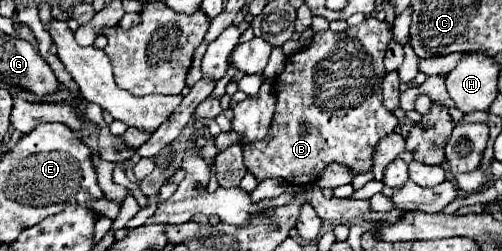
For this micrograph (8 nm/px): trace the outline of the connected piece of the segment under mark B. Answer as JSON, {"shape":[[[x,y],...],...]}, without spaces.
{"shape":[[[367,17],[359,25],[353,25],[341,33],[335,33],[331,29],[315,33],[307,47],[287,57],[285,71],[275,79],[273,87],[277,109],[269,129],[269,137],[243,145],[243,157],[249,173],[255,175],[257,181],[281,177],[289,185],[311,185],[319,177],[319,173],[333,161],[347,165],[355,173],[369,171],[373,165],[375,145],[399,123],[397,117],[383,105],[379,93],[381,79],[385,75],[383,57],[391,39],[391,27],[385,21]]]}

